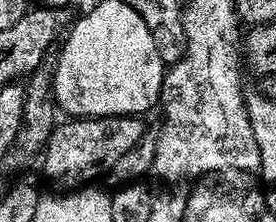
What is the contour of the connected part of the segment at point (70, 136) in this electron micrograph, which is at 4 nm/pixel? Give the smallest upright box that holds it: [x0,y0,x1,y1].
[42,115,148,189]

